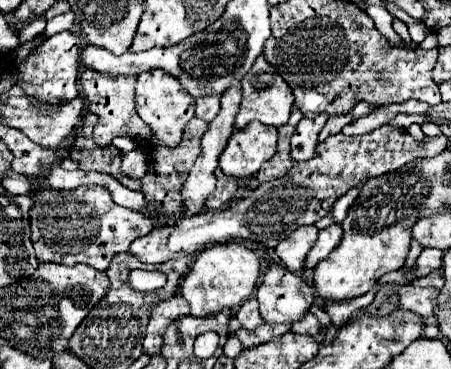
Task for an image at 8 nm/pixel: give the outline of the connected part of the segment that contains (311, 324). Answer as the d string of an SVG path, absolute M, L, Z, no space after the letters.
M308 313L302 321L292 323L292 331L302 333L302 335L312 335L312 337L316 337L318 343L322 343L322 339L324 339L324 329L320 327L318 319L312 313Z

